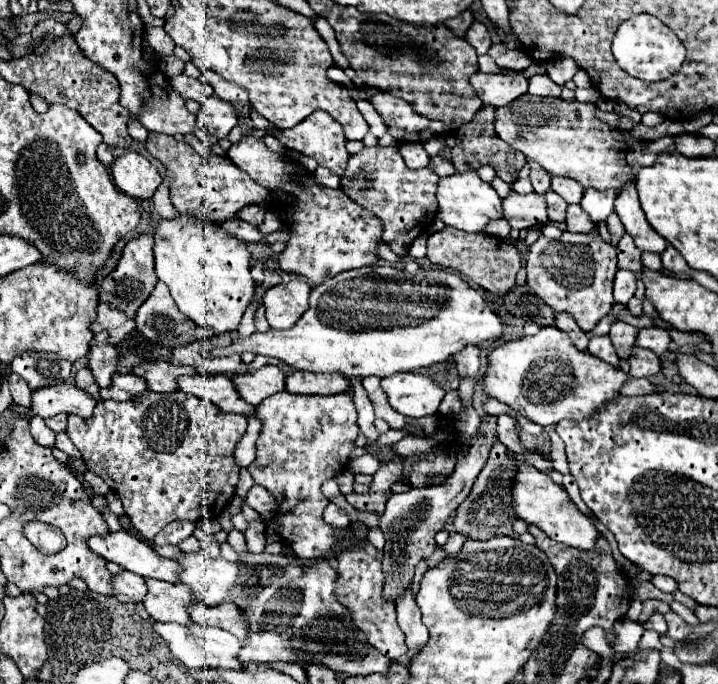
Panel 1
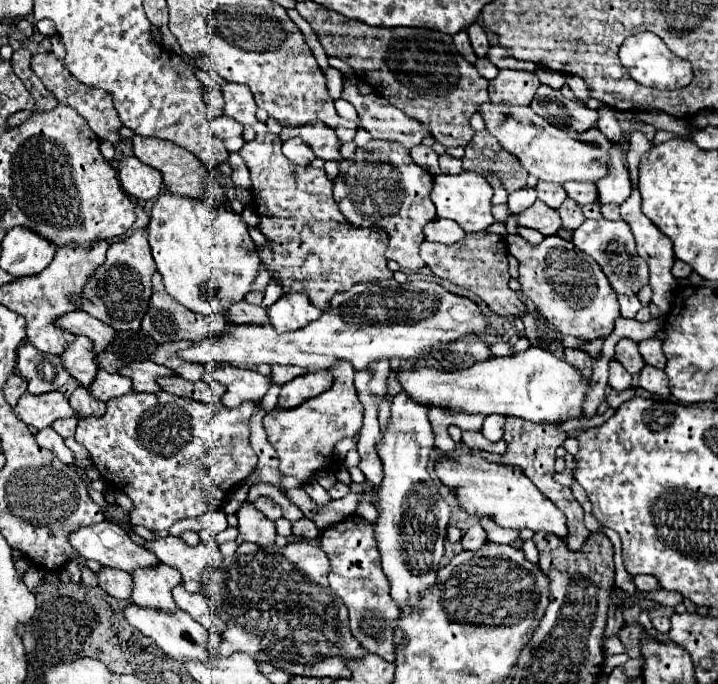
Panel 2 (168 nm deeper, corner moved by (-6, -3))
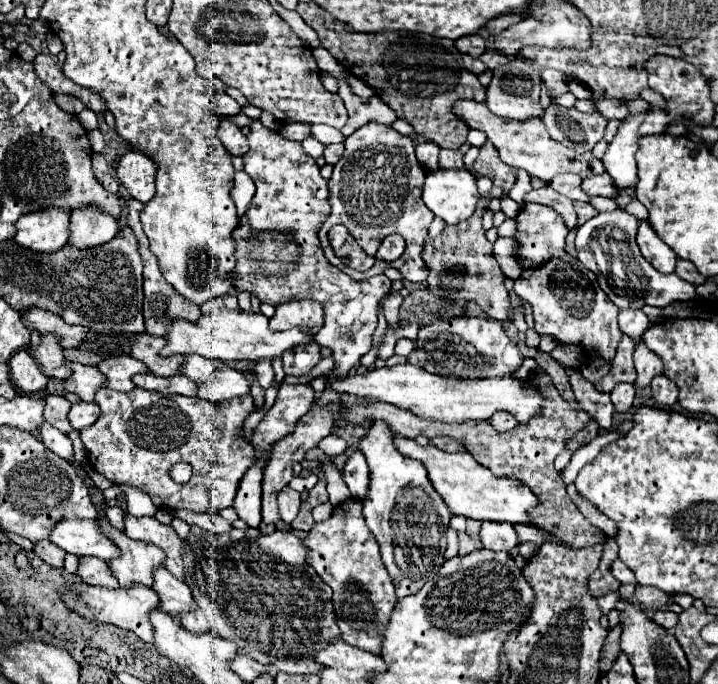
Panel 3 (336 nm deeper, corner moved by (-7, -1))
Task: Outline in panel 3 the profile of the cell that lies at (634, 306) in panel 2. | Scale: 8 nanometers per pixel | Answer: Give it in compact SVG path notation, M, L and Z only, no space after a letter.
M621 310L619 312L619 328L635 344L639 344L643 340L645 330L649 328L649 318L645 316L643 310Z

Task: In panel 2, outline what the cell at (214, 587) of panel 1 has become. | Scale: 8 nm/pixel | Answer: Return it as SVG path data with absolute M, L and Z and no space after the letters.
M160 536L158 540L150 540L146 544L150 552L156 552L162 564L176 568L184 582L182 586L188 592L202 592L202 576L208 568L218 568L222 564L222 552L216 546L200 544L188 546L182 538L176 536Z

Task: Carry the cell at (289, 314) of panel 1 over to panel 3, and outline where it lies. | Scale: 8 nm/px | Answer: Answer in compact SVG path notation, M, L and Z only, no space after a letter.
M289 300L277 306L271 318L271 330L289 330L293 326L319 332L323 326L323 306L309 300Z

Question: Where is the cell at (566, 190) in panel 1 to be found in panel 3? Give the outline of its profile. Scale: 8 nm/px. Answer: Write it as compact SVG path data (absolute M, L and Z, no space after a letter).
M607 172L599 174L599 176L593 176L593 178L585 178L583 180L583 192L587 196L607 196L607 198L613 198L617 192L617 186L613 186L613 178L609 178Z

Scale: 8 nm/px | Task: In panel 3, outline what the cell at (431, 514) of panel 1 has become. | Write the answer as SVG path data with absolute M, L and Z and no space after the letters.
M497 412L497 414L493 414L493 418L491 418L491 426L495 428L495 430L511 430L513 426L517 424L517 420L513 418L513 414L505 414L505 412Z

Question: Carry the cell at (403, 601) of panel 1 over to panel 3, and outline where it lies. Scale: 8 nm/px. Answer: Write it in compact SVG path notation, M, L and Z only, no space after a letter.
M375 422L361 440L361 452L369 466L369 492L363 500L363 516L381 548L381 560L393 580L397 598L417 592L445 562L447 528L451 512L435 492L421 462L397 452L393 432L385 422Z

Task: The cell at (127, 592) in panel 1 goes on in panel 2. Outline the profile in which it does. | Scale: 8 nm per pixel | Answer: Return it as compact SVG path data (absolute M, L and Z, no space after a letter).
M102 568L98 572L100 578L100 588L106 590L110 596L128 600L132 594L132 576L124 570L114 570L114 568Z

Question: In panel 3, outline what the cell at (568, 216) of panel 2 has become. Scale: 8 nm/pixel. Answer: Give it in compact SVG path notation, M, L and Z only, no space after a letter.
M573 202L573 204L575 204L577 218L579 218L579 226L585 224L587 220L591 220L593 216L597 216L597 210L589 202Z

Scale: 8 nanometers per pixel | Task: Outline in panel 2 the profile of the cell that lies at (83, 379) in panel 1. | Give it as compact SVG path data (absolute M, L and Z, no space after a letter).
M78 386L72 392L70 404L78 412L78 418L84 418L84 416L102 416L106 412L106 404L102 400L96 400L92 396L92 392L88 392L88 388L84 388L84 386Z

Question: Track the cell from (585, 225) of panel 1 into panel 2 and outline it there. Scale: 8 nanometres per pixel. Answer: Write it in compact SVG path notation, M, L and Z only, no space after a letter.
M606 218L586 220L580 228L574 230L572 242L576 248L590 254L602 266L602 270L608 276L616 294L636 294L644 284L648 284L648 266L638 256L634 236L624 220L616 220L616 222L610 222Z

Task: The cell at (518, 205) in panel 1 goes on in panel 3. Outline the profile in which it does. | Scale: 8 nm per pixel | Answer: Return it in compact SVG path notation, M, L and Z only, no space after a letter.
M525 204L517 216L517 232L513 236L519 244L519 250L517 250L519 264L523 268L533 268L533 266L543 266L551 258L561 258L565 254L567 234L569 230L559 212L541 204Z

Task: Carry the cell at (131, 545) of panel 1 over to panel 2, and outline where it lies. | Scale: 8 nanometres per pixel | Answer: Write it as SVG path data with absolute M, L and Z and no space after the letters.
M100 522L100 524L94 524L94 526L80 528L78 532L72 532L70 534L70 544L84 558L96 560L102 566L110 566L110 568L118 568L118 570L126 570L126 572L134 572L136 568L152 568L152 566L160 564L160 560L150 550L132 542L132 538L120 526L116 526L112 522Z

